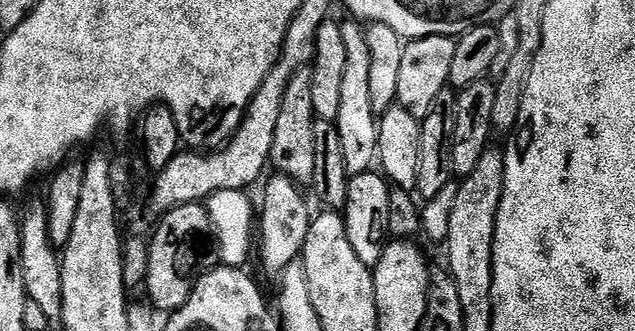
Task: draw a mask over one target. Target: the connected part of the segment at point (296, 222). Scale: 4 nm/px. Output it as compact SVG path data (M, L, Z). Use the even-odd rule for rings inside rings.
M275 174L272 177L271 181L268 179L262 185L263 213L260 216L258 213L257 216L257 234L263 238L263 268L269 275L279 278L290 264L296 263L302 257L305 238L312 235L313 228L307 200L299 189L302 187L282 174Z

